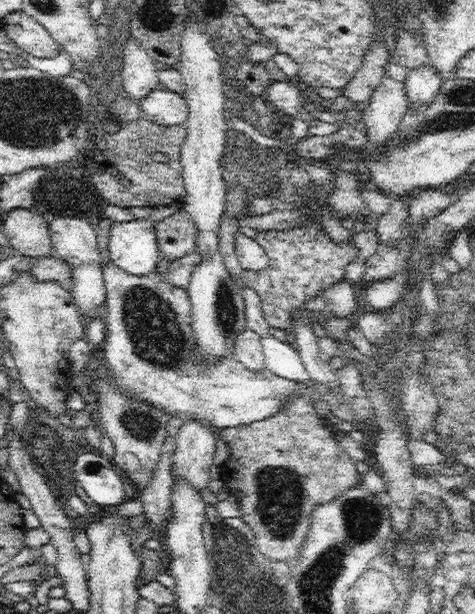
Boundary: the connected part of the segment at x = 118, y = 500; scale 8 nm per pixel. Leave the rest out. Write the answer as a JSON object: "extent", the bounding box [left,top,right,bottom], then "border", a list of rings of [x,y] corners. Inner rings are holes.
{"extent":[72,450,127,508],"border":[[[99,450],[77,456],[72,473],[95,504],[114,508],[127,501],[121,476],[115,473],[111,458]]]}

